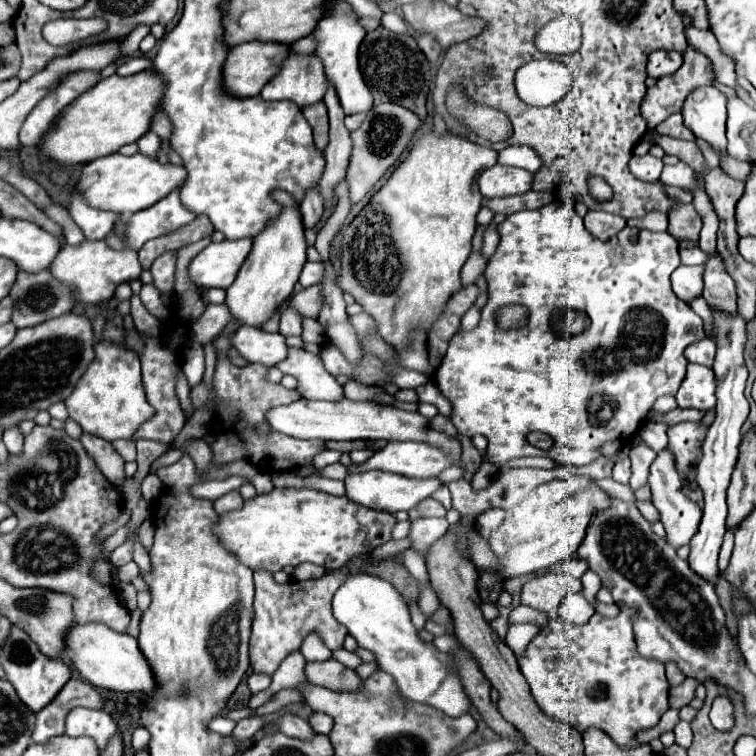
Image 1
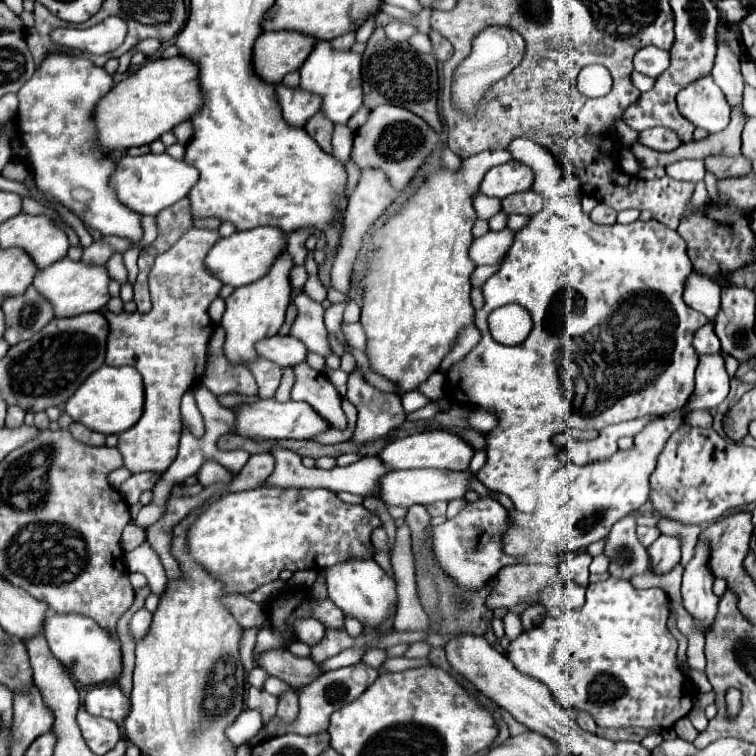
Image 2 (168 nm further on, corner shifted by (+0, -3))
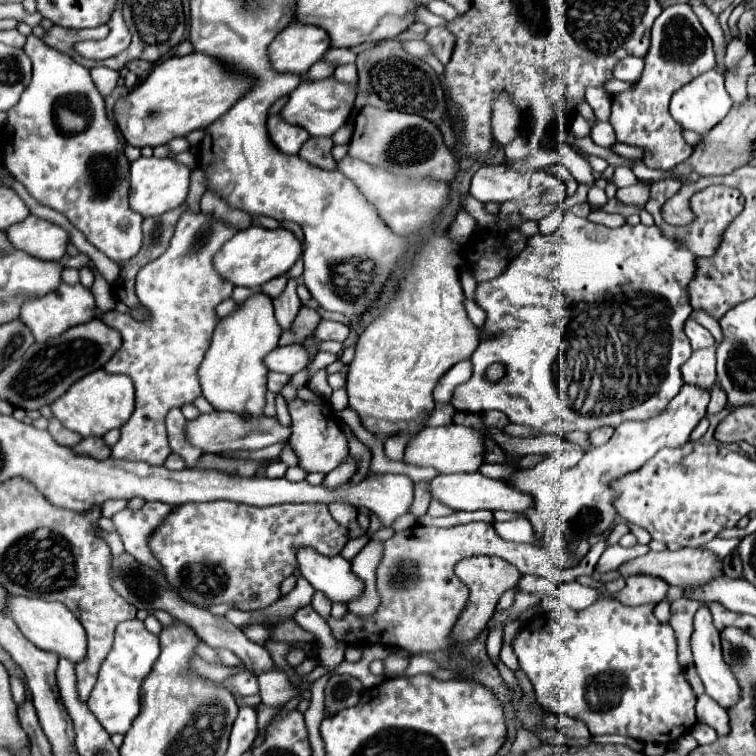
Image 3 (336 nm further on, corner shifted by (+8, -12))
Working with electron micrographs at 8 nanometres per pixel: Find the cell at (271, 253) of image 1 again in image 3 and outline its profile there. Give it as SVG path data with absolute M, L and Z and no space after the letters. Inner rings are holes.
M256 292L248 300L238 304L238 308L226 318L222 318L214 328L214 338L200 370L204 398L216 410L230 410L238 414L262 414L268 374L268 368L262 360L270 350L278 346L280 334L282 328L274 318L274 306L270 296L266 296L264 292Z

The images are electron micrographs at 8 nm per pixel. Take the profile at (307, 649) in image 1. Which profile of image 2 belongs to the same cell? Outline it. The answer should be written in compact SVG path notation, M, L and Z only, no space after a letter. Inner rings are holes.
M296 619L294 621L294 633L300 641L304 641L306 645L316 645L322 637L324 637L324 625L318 619Z

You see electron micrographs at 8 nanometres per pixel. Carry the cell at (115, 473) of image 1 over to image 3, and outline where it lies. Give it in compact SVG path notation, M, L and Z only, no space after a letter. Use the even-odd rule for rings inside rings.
M50 418L48 432L50 432L50 436L52 436L60 446L68 446L68 448L72 448L74 444L78 444L78 442L82 440L80 434L70 432L68 428L62 428L62 424L60 424L56 418Z

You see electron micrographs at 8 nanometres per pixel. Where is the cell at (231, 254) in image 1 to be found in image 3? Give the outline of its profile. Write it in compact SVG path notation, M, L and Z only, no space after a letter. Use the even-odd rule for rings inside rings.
M250 226L246 230L240 230L230 242L226 242L218 250L218 254L214 256L214 268L220 274L220 278L232 282L234 286L258 290L258 286L266 284L266 280L286 274L292 268L292 264L300 258L300 254L302 246L290 230L268 230L262 226Z

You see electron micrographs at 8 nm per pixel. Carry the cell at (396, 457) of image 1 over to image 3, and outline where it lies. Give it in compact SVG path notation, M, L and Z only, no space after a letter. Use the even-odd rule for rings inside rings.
M446 424L438 428L422 428L420 432L416 432L406 444L402 462L410 466L430 466L436 468L440 474L456 474L456 472L476 472L478 466L482 464L482 454L484 454L482 436L474 428Z

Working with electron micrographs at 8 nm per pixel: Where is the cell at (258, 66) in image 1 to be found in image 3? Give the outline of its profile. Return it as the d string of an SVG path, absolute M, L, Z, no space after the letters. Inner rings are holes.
M292 22L272 40L268 46L268 58L276 72L302 76L326 54L328 48L328 34L322 28Z

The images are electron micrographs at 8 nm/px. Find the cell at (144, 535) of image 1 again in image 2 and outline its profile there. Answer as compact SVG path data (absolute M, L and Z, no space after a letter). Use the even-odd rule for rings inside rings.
M142 543L138 549L126 553L124 563L130 571L140 571L146 575L154 595L158 595L158 597L164 595L164 589L168 585L168 577L164 573L162 561L158 559L158 555L154 551L150 551L148 543Z

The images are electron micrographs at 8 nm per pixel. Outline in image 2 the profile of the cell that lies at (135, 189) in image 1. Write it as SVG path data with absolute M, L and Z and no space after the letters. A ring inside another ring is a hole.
M146 153L140 157L126 155L118 161L118 167L112 175L112 187L116 189L118 199L140 215L158 215L164 207L170 207L182 197L186 197L196 181L198 171L186 161L178 161L168 153Z

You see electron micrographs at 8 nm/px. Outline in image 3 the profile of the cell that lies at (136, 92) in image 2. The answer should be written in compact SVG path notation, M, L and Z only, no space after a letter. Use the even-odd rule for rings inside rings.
M192 52L192 54L186 54L186 56L172 56L172 58L156 64L152 68L152 72L144 80L140 80L140 84L132 92L122 96L114 104L114 120L116 120L124 140L130 146L136 146L136 148L152 146L152 148L156 148L156 146L166 144L172 138L186 136L188 132L202 130L202 128L210 126L226 110L230 110L230 106L238 98L242 98L242 94L250 88L250 84L252 84L250 78L220 66L216 60L212 60L210 56L204 56L200 52Z

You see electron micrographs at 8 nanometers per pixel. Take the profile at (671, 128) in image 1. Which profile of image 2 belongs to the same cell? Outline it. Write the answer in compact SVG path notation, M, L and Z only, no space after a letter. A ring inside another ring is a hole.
M654 127L654 129L642 131L638 135L638 141L650 149L656 149L656 151L674 151L682 145L678 135L670 129L664 129L664 127Z

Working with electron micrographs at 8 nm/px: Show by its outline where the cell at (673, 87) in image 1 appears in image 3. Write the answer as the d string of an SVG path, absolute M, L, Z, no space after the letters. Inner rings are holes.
M672 4L662 10L652 26L652 46L644 60L646 68L642 80L636 82L636 88L632 92L620 92L612 98L610 124L618 142L644 146L648 150L644 158L646 166L670 170L682 164L694 150L686 144L682 126L678 126L668 112L670 96L684 84L714 68L712 40L688 4Z

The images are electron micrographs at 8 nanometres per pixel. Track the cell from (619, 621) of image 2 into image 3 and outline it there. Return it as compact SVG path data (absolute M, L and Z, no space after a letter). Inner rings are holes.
M602 592L594 604L580 612L562 608L532 618L514 638L512 648L534 686L538 704L548 712L584 720L592 736L622 734L640 742L674 742L688 732L696 724L696 694L676 660L674 632L656 620L654 608L656 604L626 606Z

